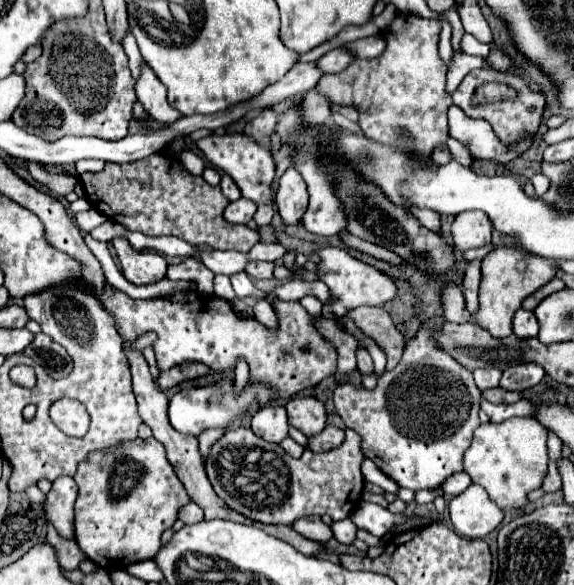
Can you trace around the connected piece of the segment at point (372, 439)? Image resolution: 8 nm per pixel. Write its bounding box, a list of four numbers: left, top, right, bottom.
[333,316,481,490]

